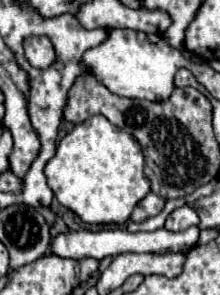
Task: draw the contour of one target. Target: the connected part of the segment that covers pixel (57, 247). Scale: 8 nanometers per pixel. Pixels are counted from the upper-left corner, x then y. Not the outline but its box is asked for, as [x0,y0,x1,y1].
[50,227,200,261]

